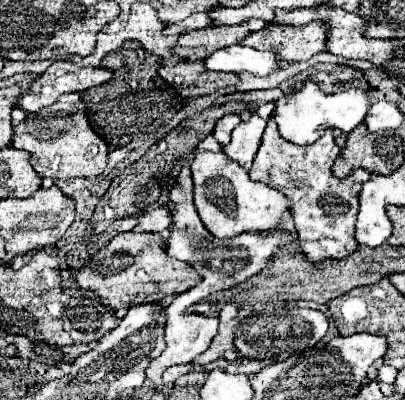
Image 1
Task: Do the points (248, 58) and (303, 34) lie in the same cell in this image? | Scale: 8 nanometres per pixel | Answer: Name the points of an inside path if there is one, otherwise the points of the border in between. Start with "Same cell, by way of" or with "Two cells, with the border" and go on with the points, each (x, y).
Two cells, with the border (239, 44), (252, 49), (257, 49), (258, 51), (274, 52), (276, 53), (276, 56), (280, 58), (280, 61), (282, 61)

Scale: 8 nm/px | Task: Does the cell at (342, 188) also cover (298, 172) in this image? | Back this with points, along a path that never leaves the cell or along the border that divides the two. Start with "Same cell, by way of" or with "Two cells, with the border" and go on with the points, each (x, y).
Same cell, by way of (322, 189)

